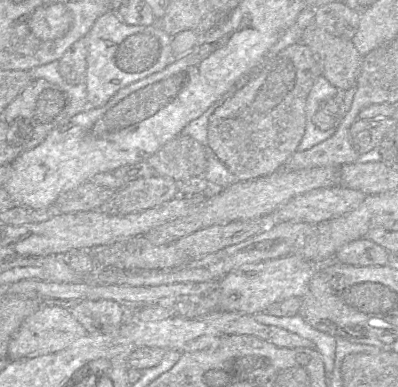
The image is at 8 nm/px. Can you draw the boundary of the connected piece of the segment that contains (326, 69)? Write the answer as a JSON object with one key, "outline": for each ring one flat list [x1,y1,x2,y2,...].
{"outline":[[316,24,309,25,300,42,310,48,322,67,322,76,339,90,356,87,362,58,351,40,334,36]]}

